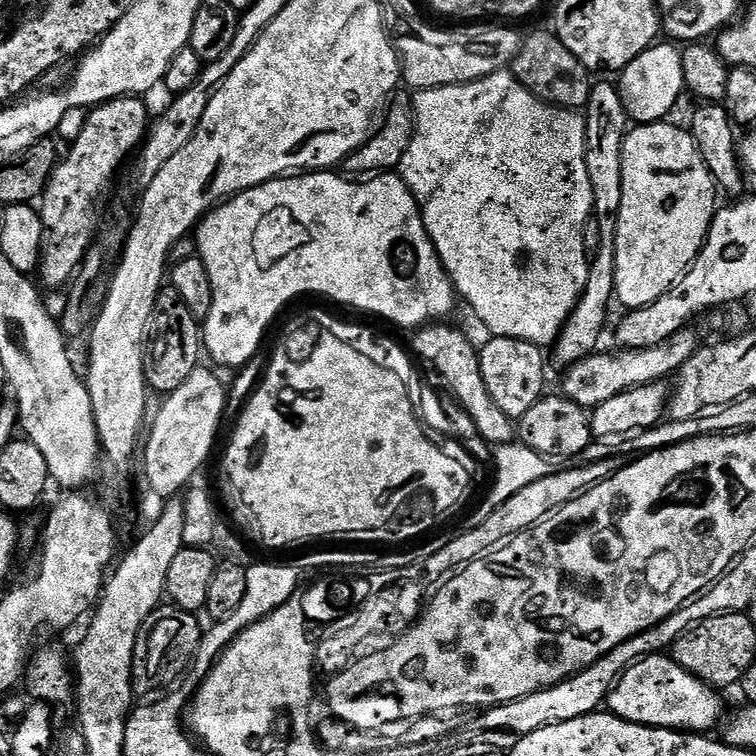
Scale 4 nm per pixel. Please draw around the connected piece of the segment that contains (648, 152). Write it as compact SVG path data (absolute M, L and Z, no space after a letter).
M661 122L655 124L636 124L624 137L624 145L621 150L622 158L622 202L621 212L618 214L617 236L616 236L616 290L615 299L625 304L625 309L645 308L647 304L652 304L658 298L662 298L662 294L675 286L680 277L691 268L692 263L696 260L696 256L700 253L700 248L704 241L708 239L708 231L712 225L718 211L718 203L716 204L716 194L718 195L718 187L716 181L712 179L712 174L706 166L706 162L702 158L702 154L698 150L698 146L694 142L691 131L679 128L671 122Z

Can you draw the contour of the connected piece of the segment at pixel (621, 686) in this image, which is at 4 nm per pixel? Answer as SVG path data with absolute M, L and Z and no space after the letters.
M653 654L650 656L643 657L636 661L635 664L631 664L629 668L627 668L622 675L620 675L619 680L617 680L616 685L613 686L611 692L608 693L608 698L606 701L607 711L614 713L618 718L622 718L626 722L634 722L635 724L645 724L646 726L650 726L651 728L675 728L677 730L683 730L689 734L704 734L709 730L707 728L715 729L717 725L721 723L722 717L725 715L726 707L724 708L724 704L720 701L721 693L717 691L717 689L703 684L698 677L694 674L690 674L686 669L681 666L678 661L673 660L671 655L668 654Z

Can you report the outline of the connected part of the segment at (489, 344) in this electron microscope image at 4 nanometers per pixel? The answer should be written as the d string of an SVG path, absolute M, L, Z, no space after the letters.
M492 336L483 345L479 345L480 353L480 369L482 370L482 379L486 382L486 390L490 390L490 398L494 398L494 402L502 410L502 414L513 418L519 418L526 414L526 410L530 410L530 406L534 406L534 402L538 402L540 397L545 395L544 388L544 360L546 364L546 356L542 353L541 345L531 344L525 340L518 338L506 338L505 336Z

